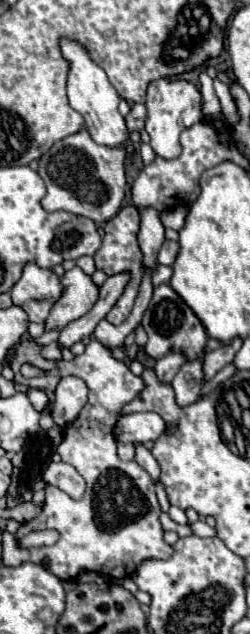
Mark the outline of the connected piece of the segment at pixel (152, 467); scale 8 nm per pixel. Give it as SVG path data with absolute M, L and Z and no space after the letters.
M135 444L135 446L137 446L137 456L135 456L135 462L137 462L139 466L143 466L143 468L149 472L149 476L151 476L151 480L153 480L153 482L159 482L161 470L159 470L157 460L151 456L151 452L149 452L143 444Z

